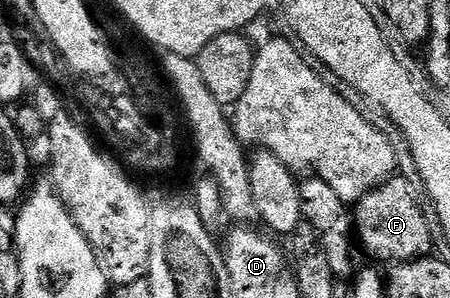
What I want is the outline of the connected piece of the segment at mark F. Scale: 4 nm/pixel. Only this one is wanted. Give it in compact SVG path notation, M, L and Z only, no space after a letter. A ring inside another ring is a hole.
M394 176L382 182L373 190L367 191L355 204L351 217L359 246L373 258L381 262L396 264L413 262L434 253L434 227L429 227L430 215L417 203L417 194L405 178ZM361 237L361 242L360 242Z

